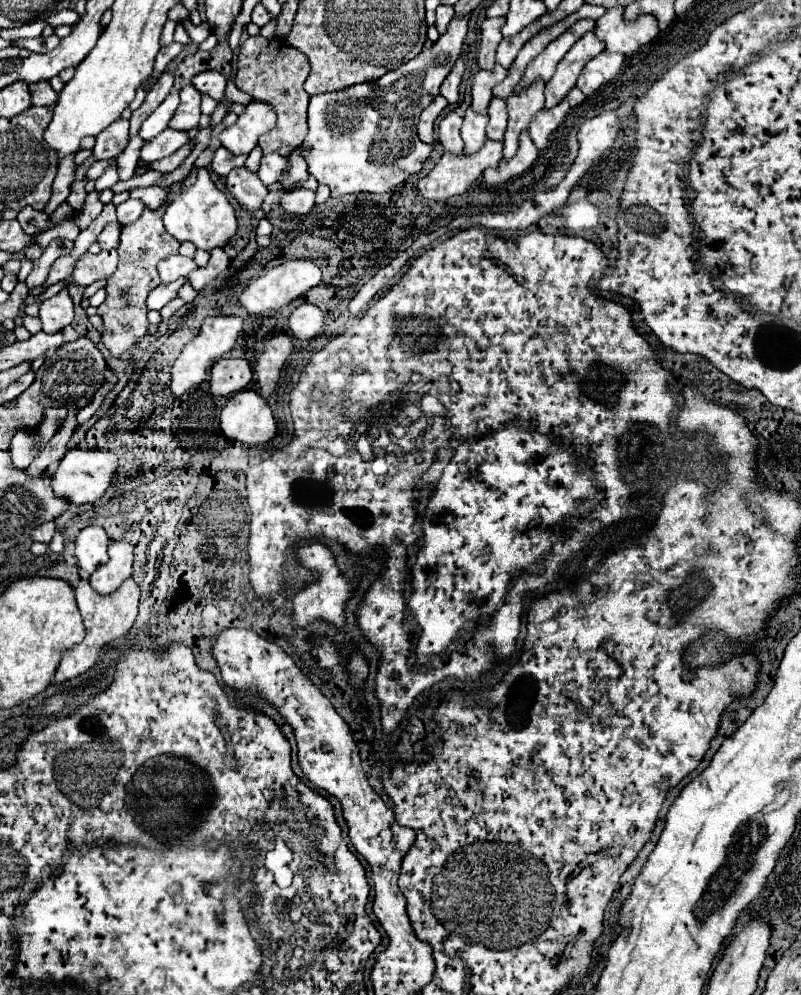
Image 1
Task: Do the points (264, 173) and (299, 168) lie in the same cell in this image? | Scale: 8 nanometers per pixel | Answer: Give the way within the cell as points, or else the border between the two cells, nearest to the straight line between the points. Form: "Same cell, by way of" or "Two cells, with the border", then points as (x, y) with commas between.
Two cells, with the border (278, 181), (278, 179), (281, 179), (289, 171), (290, 164), (287, 160), (287, 157)

